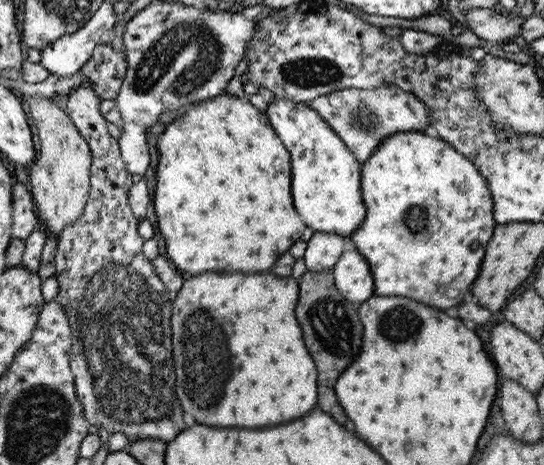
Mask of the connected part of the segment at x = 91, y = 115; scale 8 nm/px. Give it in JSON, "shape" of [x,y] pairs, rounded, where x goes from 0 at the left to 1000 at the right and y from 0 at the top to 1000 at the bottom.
{"shape":[[[154,172],[118,217],[129,265],[154,297],[167,325],[164,404],[149,462],[114,490],[107,505],[97,566],[107,606],[107,634],[97,643],[112,656],[131,712],[127,796],[134,806],[134,839],[151,873],[162,912],[191,920],[200,935],[226,931],[235,946],[283,942],[311,951],[338,923],[335,884],[320,849],[314,718],[311,682],[314,637],[292,604],[279,563],[261,546],[265,512],[254,505],[257,471],[243,462],[233,415],[248,381],[230,361],[215,299],[197,280],[197,262],[180,237],[184,215]]]}

